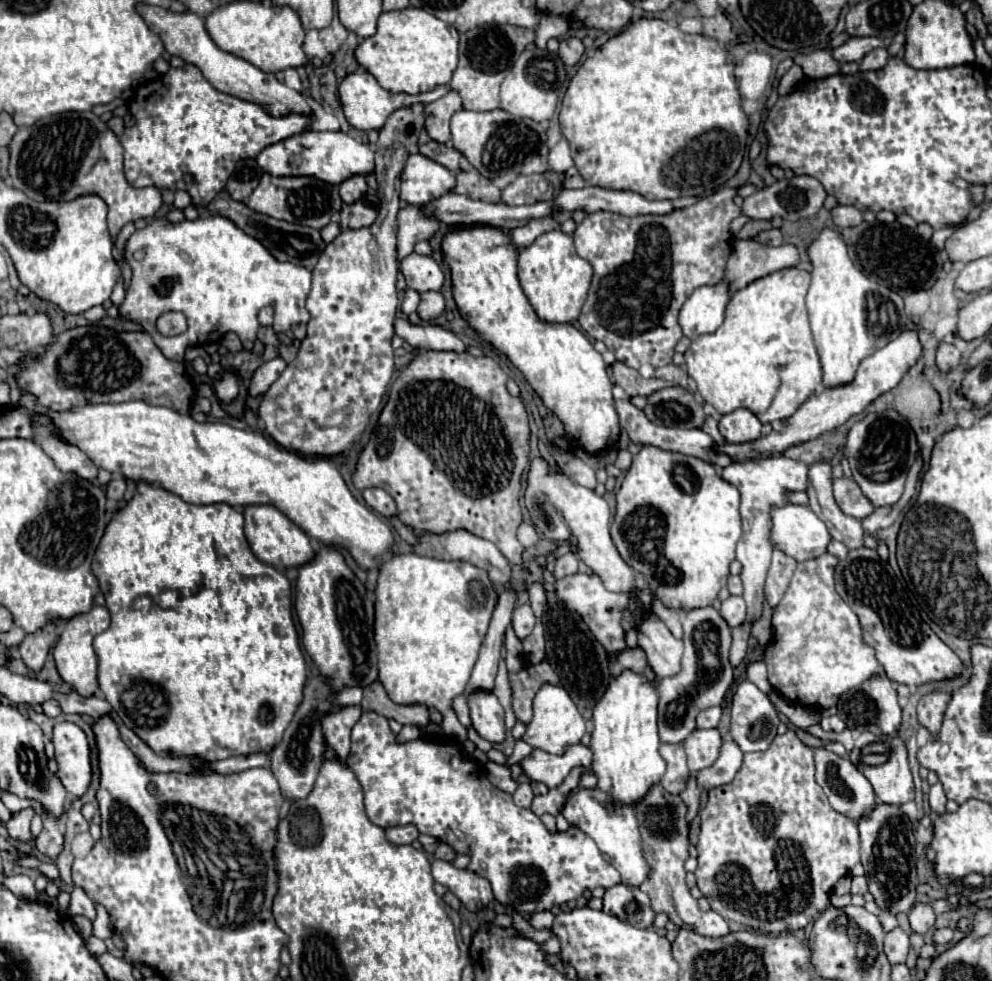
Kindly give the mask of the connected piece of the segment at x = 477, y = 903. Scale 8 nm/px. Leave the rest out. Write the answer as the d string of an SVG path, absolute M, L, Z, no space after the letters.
M434 858L432 876L436 882L444 884L450 892L454 892L460 902L472 912L484 908L494 898L490 882L486 878L480 878L472 870L460 870L450 862Z

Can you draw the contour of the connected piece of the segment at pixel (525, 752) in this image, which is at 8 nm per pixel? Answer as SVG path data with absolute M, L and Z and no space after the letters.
M518 740L514 746L513 754L508 758L505 766L509 768L519 763L522 759L529 756L533 752L534 748L522 740Z

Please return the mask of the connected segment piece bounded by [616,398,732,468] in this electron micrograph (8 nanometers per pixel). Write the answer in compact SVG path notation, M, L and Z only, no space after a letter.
M630 398L616 400L616 412L618 412L618 416L620 416L620 428L626 430L628 436L630 436L630 440L632 440L634 444L638 444L638 446L656 446L656 448L660 448L660 450L696 456L696 458L702 458L702 460L706 460L706 462L718 464L718 466L722 466L722 468L732 462L728 456L714 452L714 440L712 440L706 432L702 432L702 430L698 430L698 428L694 428L694 430L682 430L682 428L668 428L668 426L652 424L652 422L644 416L644 412L638 410L638 408L630 402Z

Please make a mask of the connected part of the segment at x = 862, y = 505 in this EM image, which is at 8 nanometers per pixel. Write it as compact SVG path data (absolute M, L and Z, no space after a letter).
M834 478L834 500L844 514L854 518L864 518L874 512L872 504L862 496L858 484L848 478Z

